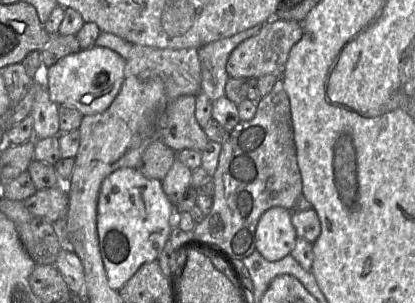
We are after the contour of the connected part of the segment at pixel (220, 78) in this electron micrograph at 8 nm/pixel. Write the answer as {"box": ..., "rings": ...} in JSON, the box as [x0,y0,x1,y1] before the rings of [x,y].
{"box":[198,24,263,102],"rings":[[[263,24],[244,30],[228,38],[208,43],[198,49],[201,68],[201,93],[212,102],[225,96],[225,85],[229,79],[226,63],[230,53],[244,40],[257,34]]]}

